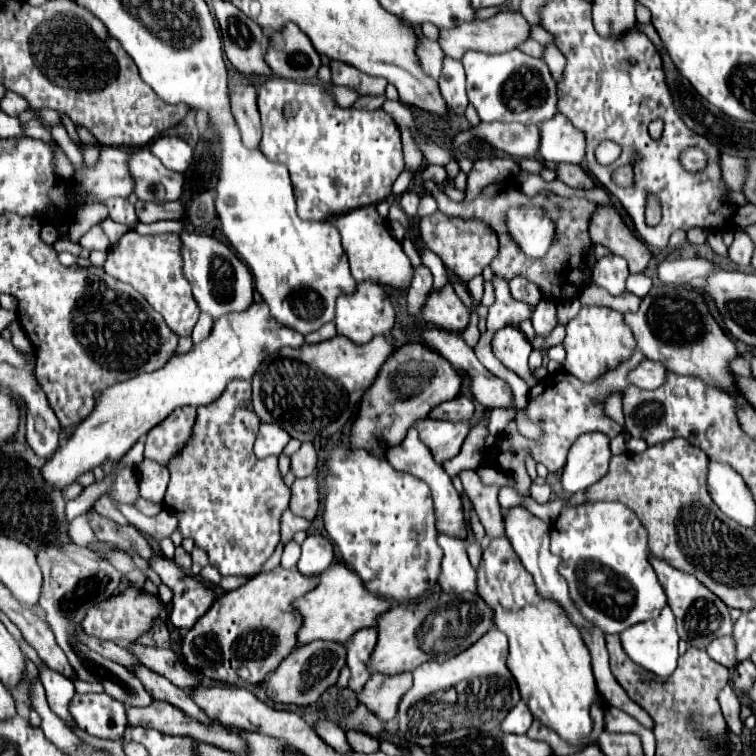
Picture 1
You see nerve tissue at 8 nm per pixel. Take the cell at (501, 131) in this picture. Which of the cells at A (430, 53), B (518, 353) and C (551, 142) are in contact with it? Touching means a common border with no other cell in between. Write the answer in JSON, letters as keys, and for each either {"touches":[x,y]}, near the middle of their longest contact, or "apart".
{"A":"apart","B":"apart","C":{"touches":[539,140]}}

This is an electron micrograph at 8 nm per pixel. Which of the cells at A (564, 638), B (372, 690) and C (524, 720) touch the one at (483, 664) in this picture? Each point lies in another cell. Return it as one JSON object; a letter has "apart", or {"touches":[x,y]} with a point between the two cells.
{"A":{"touches":[505,660]},"B":{"touches":[404,693]},"C":{"touches":[507,713]}}

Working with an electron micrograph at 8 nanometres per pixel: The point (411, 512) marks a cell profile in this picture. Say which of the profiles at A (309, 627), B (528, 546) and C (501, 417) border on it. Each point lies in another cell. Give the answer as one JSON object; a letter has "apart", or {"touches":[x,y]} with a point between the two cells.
{"A":{"touches":[363,583]},"B":"apart","C":"apart"}

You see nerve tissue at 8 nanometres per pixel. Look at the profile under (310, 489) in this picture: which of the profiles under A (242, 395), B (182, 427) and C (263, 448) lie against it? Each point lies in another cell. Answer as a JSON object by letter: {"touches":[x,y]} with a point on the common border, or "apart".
{"A":{"touches":[290,498]},"B":"apart","C":"apart"}

